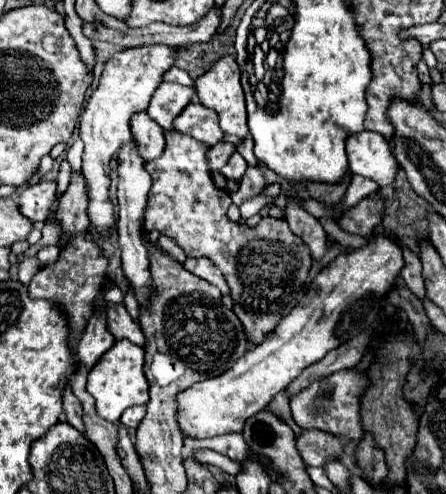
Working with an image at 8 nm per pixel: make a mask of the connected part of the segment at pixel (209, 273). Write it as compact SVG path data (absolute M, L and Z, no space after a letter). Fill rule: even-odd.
M188 257L184 261L184 269L190 271L192 275L196 275L196 277L200 277L200 279L216 285L222 291L222 295L228 295L228 285L226 285L220 269L216 269L216 265L210 259L204 259L204 257Z

